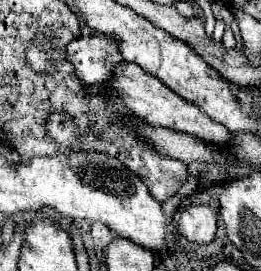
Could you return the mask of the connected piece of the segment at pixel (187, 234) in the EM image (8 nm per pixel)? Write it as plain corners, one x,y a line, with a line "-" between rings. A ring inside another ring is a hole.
211,194
213,204
195,204
187,206
181,212
179,220
179,234
191,242
209,244
215,236
215,226
219,218
219,206
217,206
217,194

